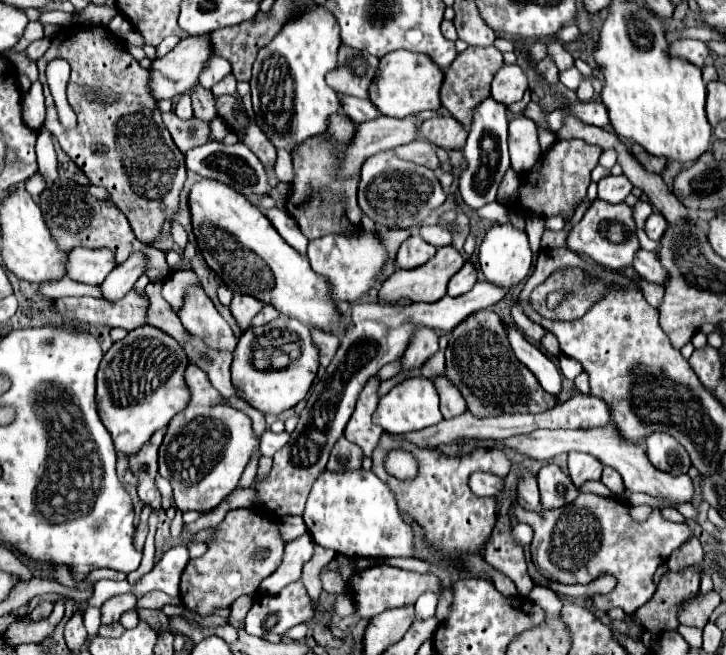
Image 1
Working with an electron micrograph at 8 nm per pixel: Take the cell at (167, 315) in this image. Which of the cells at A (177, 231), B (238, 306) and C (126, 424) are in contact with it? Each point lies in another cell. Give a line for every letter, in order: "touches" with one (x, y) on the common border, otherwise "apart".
A: apart
B: apart
C: touches (165, 333)

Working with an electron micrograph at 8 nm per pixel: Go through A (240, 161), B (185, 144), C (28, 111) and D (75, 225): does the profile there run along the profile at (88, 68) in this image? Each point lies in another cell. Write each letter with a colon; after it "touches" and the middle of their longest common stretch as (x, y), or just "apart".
A: touches (184, 161)
B: touches (171, 135)
C: touches (44, 101)
D: touches (127, 221)

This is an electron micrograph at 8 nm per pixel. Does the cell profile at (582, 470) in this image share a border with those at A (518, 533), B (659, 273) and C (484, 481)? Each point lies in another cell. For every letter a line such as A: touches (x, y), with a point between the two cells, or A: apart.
A: apart
B: apart
C: apart

